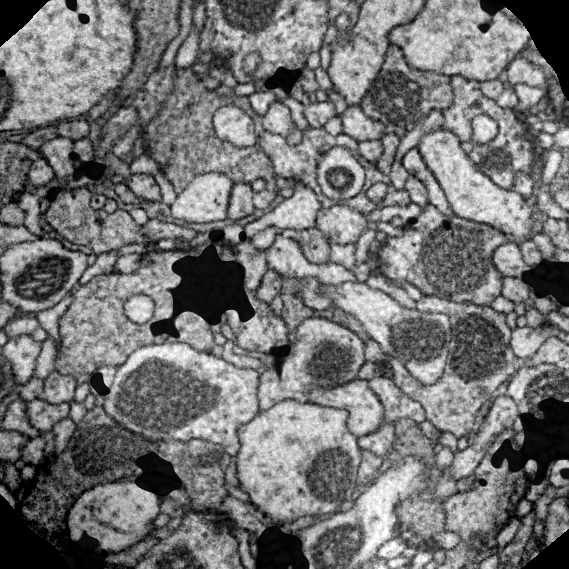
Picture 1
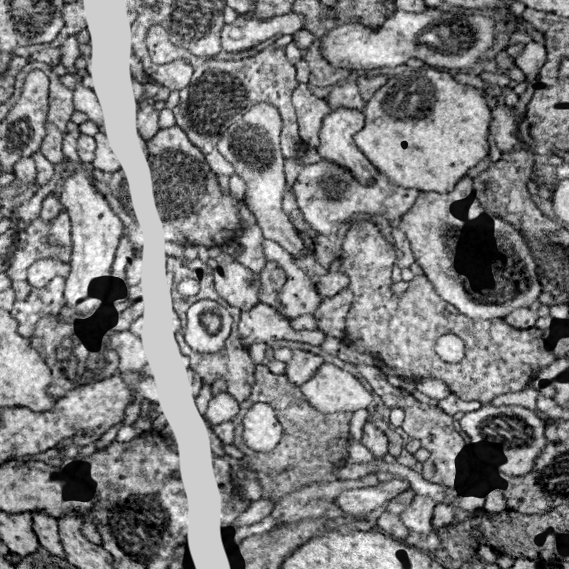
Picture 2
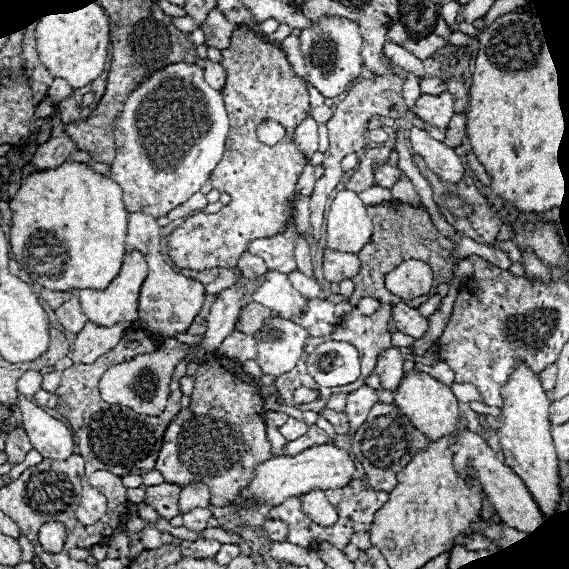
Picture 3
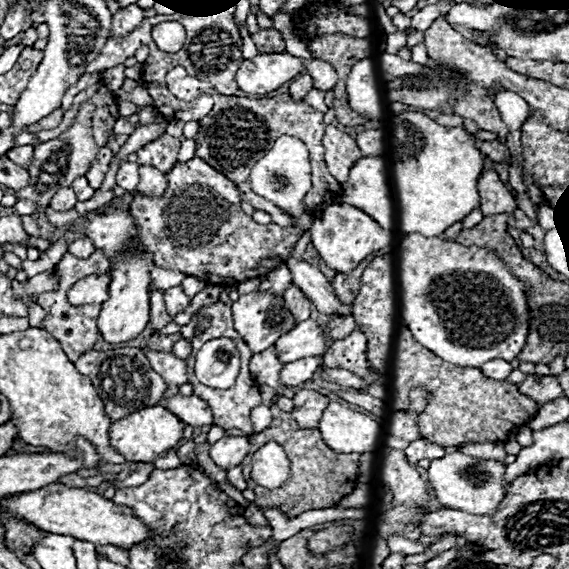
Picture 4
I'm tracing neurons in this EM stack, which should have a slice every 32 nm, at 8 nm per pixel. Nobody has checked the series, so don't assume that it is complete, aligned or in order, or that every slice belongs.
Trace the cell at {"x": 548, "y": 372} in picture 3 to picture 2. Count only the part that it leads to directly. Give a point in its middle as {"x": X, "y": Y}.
{"x": 89, "y": 530}

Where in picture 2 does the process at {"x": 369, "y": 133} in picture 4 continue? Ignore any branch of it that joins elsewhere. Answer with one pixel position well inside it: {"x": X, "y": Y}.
{"x": 348, "y": 97}

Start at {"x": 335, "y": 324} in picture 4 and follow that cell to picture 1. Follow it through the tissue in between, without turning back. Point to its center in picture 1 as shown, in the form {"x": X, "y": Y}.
{"x": 270, "y": 285}

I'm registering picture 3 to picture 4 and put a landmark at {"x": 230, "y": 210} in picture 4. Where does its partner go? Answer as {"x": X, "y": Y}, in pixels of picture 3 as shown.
{"x": 191, "y": 417}

